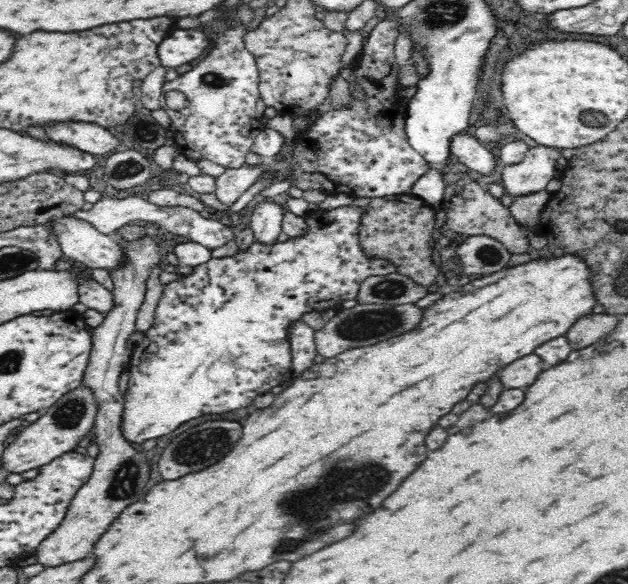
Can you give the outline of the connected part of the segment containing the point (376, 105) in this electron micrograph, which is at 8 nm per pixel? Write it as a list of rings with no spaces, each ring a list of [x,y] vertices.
[[[399,18],[380,19],[376,27],[372,29],[370,37],[366,39],[366,45],[361,49],[356,65],[354,65],[354,77],[356,83],[364,89],[364,99],[352,99],[348,107],[334,111],[327,111],[317,117],[312,123],[297,134],[294,141],[294,155],[288,159],[269,159],[266,161],[266,169],[276,177],[276,181],[292,179],[292,185],[306,190],[322,190],[326,195],[332,193],[346,193],[346,195],[368,198],[383,198],[393,195],[406,194],[408,187],[428,168],[428,162],[409,144],[405,123],[407,121],[408,104],[402,105],[398,99],[400,85],[400,65],[396,61],[394,45],[400,36]]]

